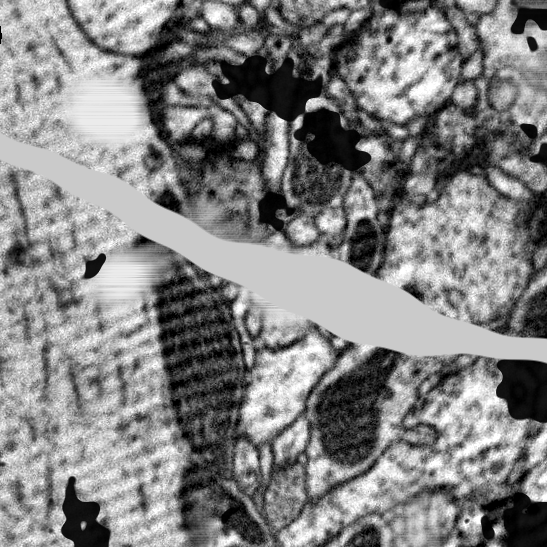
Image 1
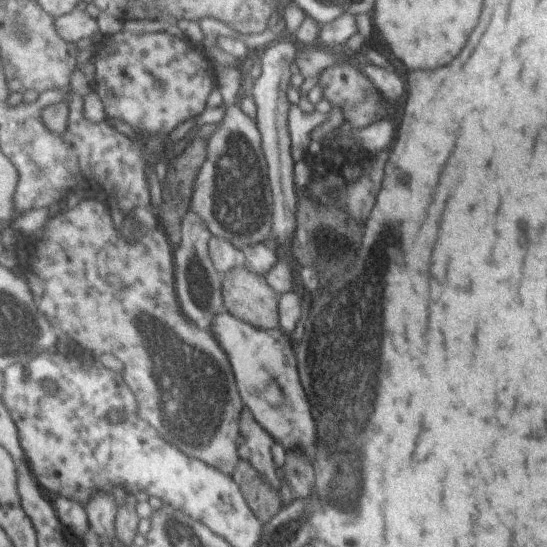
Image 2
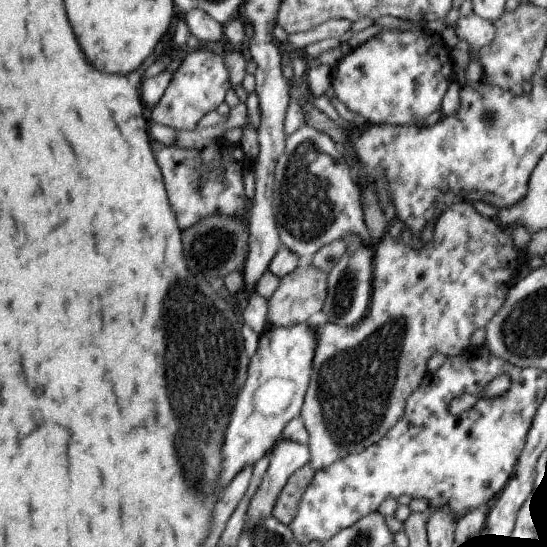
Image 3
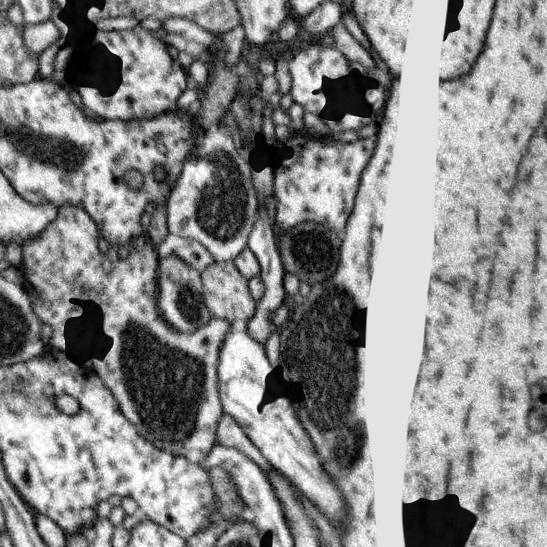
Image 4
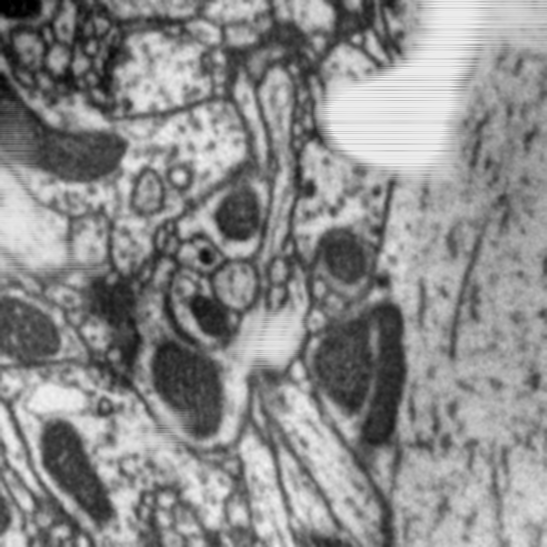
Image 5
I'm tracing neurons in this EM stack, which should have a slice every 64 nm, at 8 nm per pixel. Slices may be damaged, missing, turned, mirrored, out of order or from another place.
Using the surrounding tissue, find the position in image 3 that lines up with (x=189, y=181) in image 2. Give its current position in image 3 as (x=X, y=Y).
(x=357, y=181)

